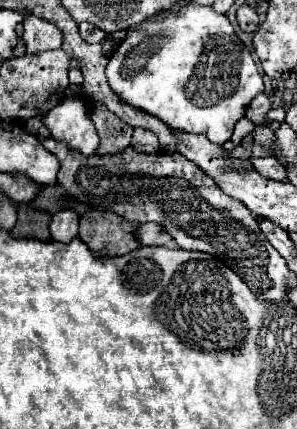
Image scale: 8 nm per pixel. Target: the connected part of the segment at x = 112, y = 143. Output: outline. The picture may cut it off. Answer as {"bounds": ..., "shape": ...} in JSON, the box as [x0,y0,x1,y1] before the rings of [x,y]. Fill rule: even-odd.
{"bounds":[88,104,132,154],"shape":[[[92,104],[88,110],[88,116],[100,136],[100,146],[96,148],[96,154],[118,154],[126,146],[130,146],[132,130],[128,124],[122,124],[114,112],[108,108],[102,108],[102,104]]]}

